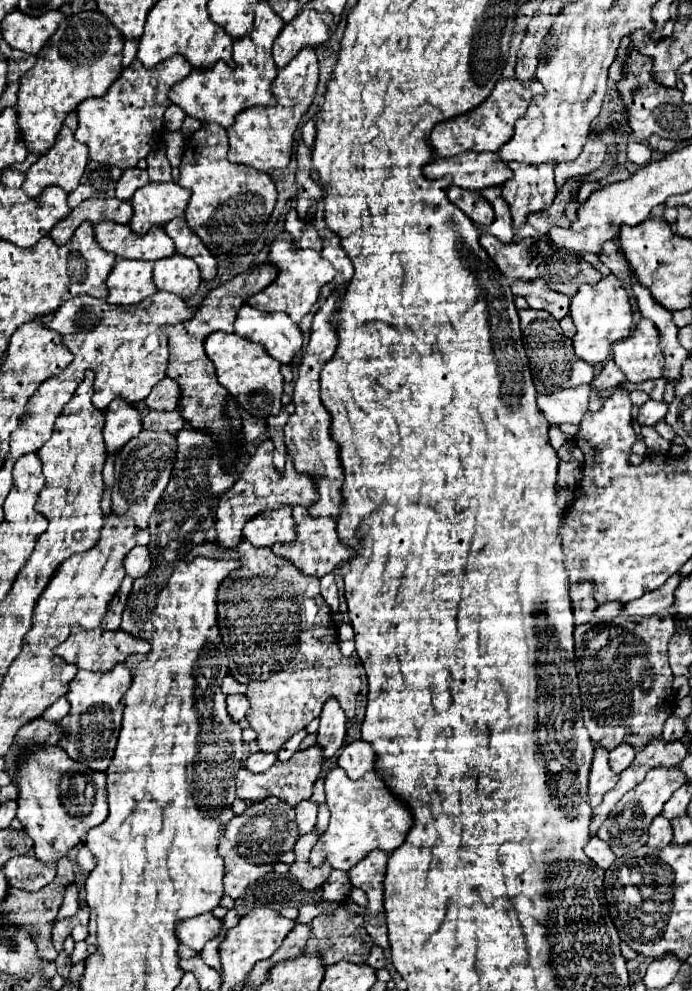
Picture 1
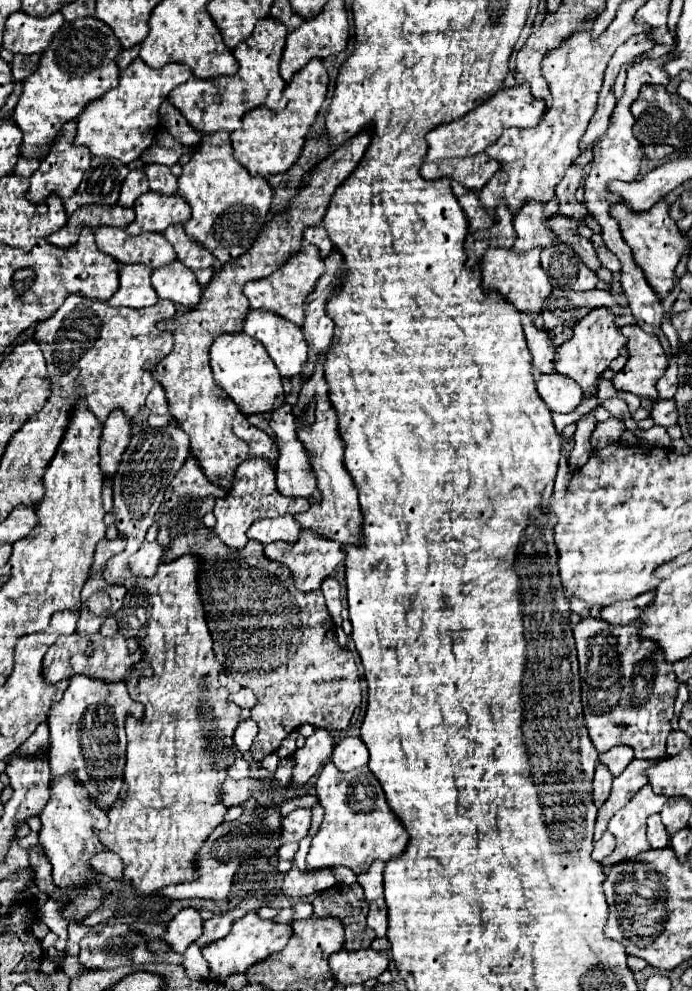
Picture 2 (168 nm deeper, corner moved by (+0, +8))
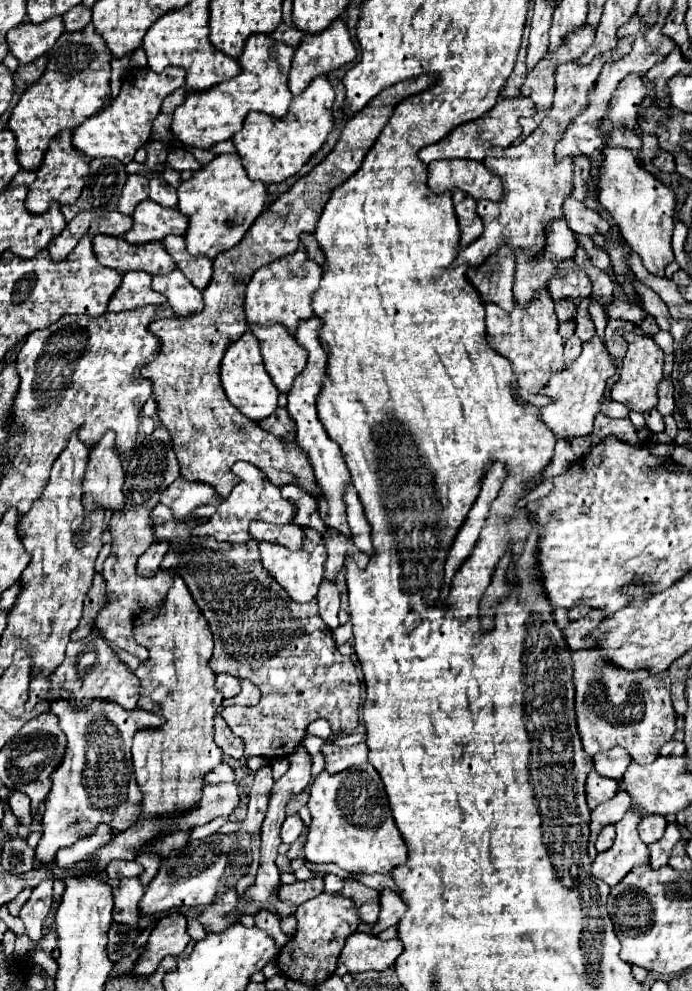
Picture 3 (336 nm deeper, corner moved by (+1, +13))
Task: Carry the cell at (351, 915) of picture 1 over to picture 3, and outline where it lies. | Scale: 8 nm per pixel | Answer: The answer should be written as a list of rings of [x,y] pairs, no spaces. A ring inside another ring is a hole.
[[[345,879],[345,897],[353,899],[353,903],[357,905],[357,913],[359,919],[373,927],[377,923],[379,917],[379,891],[365,887],[363,883],[355,881],[355,879]]]

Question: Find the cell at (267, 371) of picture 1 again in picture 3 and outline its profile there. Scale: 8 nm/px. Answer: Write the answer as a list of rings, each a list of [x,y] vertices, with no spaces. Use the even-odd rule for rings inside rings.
[[[249,331],[241,335],[223,355],[221,361],[221,383],[227,393],[227,399],[249,419],[259,421],[263,417],[269,417],[277,409],[277,387],[273,381],[269,381],[269,373],[265,373],[265,365],[261,365],[261,351],[257,345],[257,337]]]

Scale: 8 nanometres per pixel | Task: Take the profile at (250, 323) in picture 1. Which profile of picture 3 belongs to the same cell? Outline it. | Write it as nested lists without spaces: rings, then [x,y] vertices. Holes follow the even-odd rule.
[[[251,325],[251,331],[259,339],[263,365],[275,387],[281,393],[287,393],[295,375],[299,375],[305,367],[305,349],[297,345],[295,337],[283,325]]]

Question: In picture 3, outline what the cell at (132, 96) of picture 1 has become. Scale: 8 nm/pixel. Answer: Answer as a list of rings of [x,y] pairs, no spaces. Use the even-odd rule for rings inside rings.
[[[169,67],[161,73],[143,69],[141,73],[133,75],[133,79],[127,79],[121,85],[119,95],[109,105],[105,105],[97,115],[89,117],[73,131],[73,145],[89,157],[115,157],[123,163],[133,161],[135,151],[149,141],[151,125],[159,115],[161,101],[183,85],[185,85],[185,69]]]

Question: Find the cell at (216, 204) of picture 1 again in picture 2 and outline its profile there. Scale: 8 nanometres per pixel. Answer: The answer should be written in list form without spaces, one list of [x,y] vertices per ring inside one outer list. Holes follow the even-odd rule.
[[[218,132],[210,134],[210,138],[202,138],[196,154],[192,154],[192,160],[184,166],[178,178],[178,196],[192,208],[192,218],[184,226],[186,234],[220,262],[230,262],[252,246],[250,242],[256,236],[252,230],[262,230],[266,224],[272,188],[264,178],[246,174],[246,168],[232,154],[230,134]]]

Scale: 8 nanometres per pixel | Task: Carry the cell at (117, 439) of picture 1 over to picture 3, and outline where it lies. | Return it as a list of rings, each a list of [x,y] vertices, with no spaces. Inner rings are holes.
[[[107,431],[91,449],[89,467],[83,481],[85,509],[121,509],[123,505],[123,465],[115,447],[115,433]]]

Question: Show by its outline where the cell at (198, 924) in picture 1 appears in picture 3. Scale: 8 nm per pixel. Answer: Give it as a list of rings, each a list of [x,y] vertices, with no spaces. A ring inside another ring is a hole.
[[[169,913],[161,917],[151,931],[151,937],[147,941],[147,949],[143,953],[143,959],[133,967],[135,975],[149,975],[157,969],[159,961],[167,955],[179,955],[185,945],[189,943],[189,931],[187,931],[189,917],[183,913]]]

